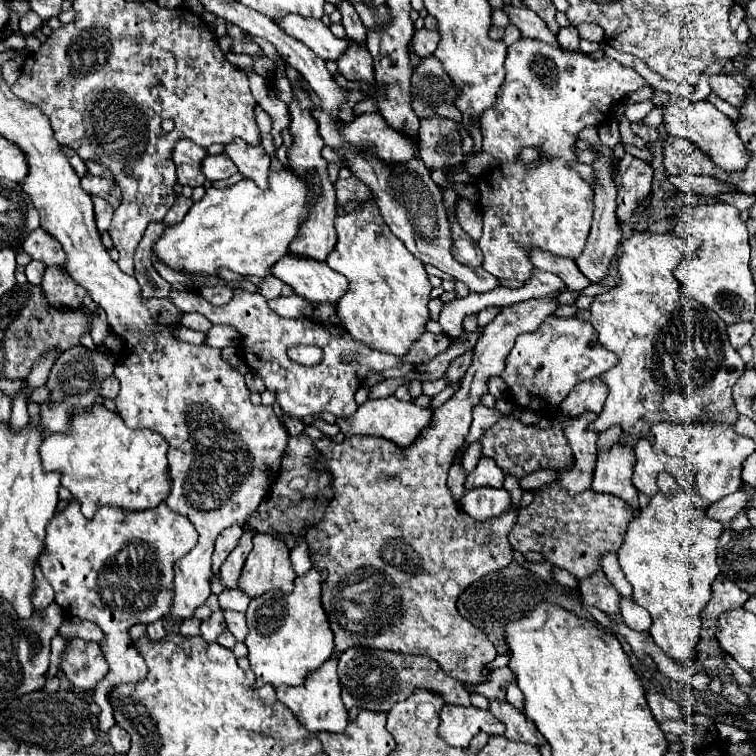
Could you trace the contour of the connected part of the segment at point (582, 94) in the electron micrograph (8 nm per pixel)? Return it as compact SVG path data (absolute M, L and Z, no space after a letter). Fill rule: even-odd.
M521 38L521 40L517 40L515 44L511 44L511 46L507 48L505 72L507 72L507 74L505 74L505 82L501 84L501 88L499 88L499 92L497 92L497 104L491 106L491 108L487 108L487 110L481 114L481 124L479 124L479 126L481 126L481 134L483 134L481 150L487 152L487 154L491 154L491 156L499 162L499 166L495 166L495 168L491 168L489 172L485 172L485 174L477 180L477 184L475 184L477 190L479 190L479 206L481 206L481 210L483 210L483 214L481 214L481 216L483 216L483 234L481 234L481 240L479 240L479 248L481 248L483 256L485 256L483 268L485 268L489 274L493 274L493 276L499 278L499 280L503 280L503 278L515 278L515 280L525 282L525 280L533 274L533 270L535 270L535 266L533 266L531 260L529 260L529 252L531 252L533 248L541 248L541 250L545 250L545 252L551 252L551 254L563 256L563 258L571 258L571 260L575 260L575 258L581 256L591 228L593 188L591 188L591 186L579 176L579 172L573 168L573 164L577 162L577 154L575 154L575 152L577 152L577 146L575 146L575 144L577 144L577 140L579 140L579 132L581 132L583 128L603 124L603 120L605 120L607 116L611 116L608 110L613 108L613 104L617 104L617 98L619 98L619 102L625 100L631 92L641 90L647 82L645 82L633 68L621 66L617 60L613 60L613 58L609 58L609 56L603 56L601 60L593 60L591 56L585 56L585 54L581 54L581 52L579 52L579 54L569 54L569 52L563 52L563 50L559 50L559 48L553 48L553 46L543 44L543 42L537 42L537 40L529 40L529 38ZM527 146L539 150L539 160L543 160L543 162L541 162L537 168L527 168L527 164L523 164L521 158L519 158L519 152L521 152L523 148L527 148Z

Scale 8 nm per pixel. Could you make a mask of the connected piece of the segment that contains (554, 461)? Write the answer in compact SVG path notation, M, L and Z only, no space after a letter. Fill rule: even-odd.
M505 416L501 418L495 426L491 426L483 436L481 436L481 446L483 446L483 456L493 458L503 472L515 474L517 478L523 478L525 474L539 470L539 468L565 468L567 464L571 464L573 454L567 446L567 440L563 436L561 426L553 424L551 428L543 430L539 426L527 426L521 424L519 420L515 420L513 416Z

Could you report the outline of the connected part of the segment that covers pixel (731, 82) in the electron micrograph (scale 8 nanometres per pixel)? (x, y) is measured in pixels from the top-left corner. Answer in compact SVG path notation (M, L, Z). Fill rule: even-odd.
M727 74L713 76L709 86L711 86L713 94L717 94L721 100L729 102L735 108L741 108L745 104L745 100L747 100L745 88L741 84L737 84L737 80L733 76L727 76Z

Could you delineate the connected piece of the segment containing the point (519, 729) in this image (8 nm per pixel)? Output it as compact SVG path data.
M489 700L489 712L495 718L499 718L501 722L505 722L505 726L507 726L505 736L509 740L529 742L533 746L543 746L545 744L543 736L535 728L535 724L529 722L529 718L523 712L519 712L517 708L513 708L507 700Z

